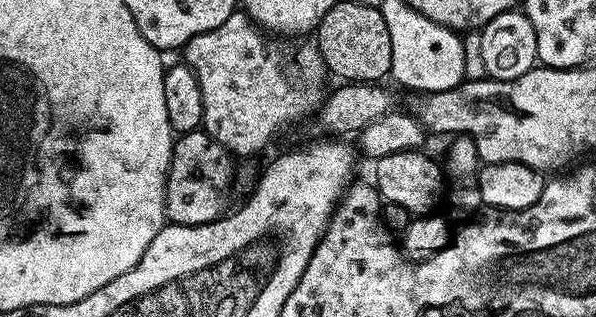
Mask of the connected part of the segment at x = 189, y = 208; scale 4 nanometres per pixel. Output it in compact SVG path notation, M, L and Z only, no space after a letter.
M199 128L181 135L174 143L170 171L166 177L166 216L176 226L199 226L215 222L227 213L230 177L234 162L230 151Z

